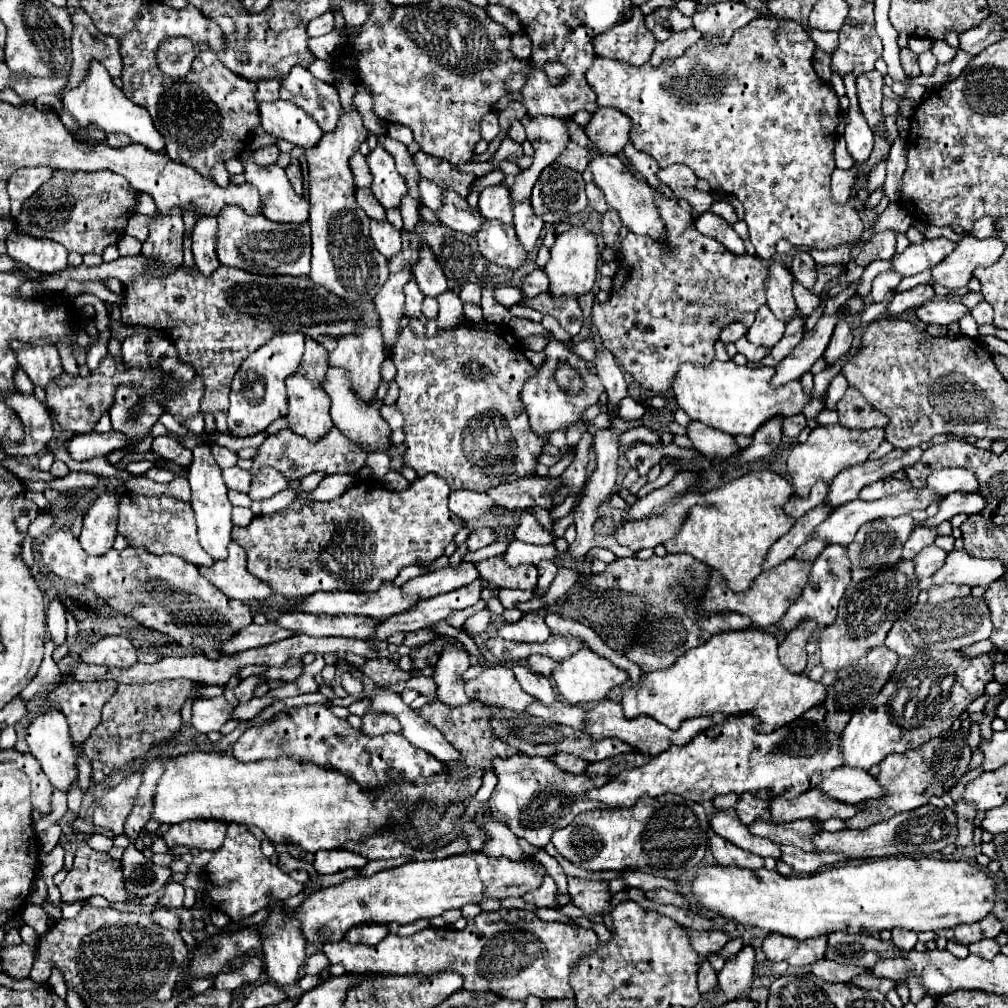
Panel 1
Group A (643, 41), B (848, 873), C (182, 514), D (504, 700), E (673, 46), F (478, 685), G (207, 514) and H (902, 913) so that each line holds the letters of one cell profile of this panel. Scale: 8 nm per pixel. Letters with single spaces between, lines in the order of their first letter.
A
B H
C
D F
E
G

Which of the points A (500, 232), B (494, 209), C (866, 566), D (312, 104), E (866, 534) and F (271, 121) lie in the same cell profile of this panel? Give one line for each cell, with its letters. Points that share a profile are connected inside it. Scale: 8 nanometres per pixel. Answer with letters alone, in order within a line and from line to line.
A
B
C E
D
F

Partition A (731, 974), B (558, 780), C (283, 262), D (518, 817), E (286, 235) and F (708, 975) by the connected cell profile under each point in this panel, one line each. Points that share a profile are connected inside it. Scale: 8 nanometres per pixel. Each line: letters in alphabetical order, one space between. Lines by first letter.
A
B D
C E
F

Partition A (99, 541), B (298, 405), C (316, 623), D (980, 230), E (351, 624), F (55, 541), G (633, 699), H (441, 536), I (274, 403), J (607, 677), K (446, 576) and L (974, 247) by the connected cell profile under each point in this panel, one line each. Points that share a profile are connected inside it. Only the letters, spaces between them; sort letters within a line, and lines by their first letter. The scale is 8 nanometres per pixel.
A
B
C E
D
F
G
H
I
J
K
L

